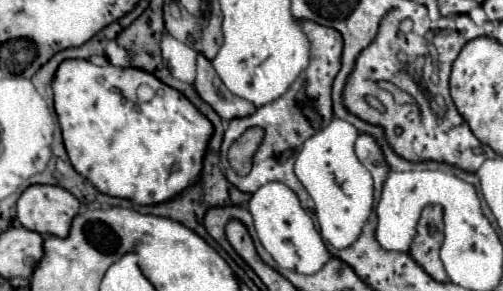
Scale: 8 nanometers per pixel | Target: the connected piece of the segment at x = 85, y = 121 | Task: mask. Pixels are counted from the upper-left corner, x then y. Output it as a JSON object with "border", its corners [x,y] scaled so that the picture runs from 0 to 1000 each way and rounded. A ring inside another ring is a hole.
{"border":[[[125,206],[105,275],[109,385],[145,577],[213,674],[252,680],[272,701],[324,701],[360,667],[404,584],[404,529],[419,481],[419,419],[352,309],[316,282],[304,254],[268,234],[189,227],[177,206]],[[292,289],[308,309],[300,351],[276,351],[268,309]]]}

